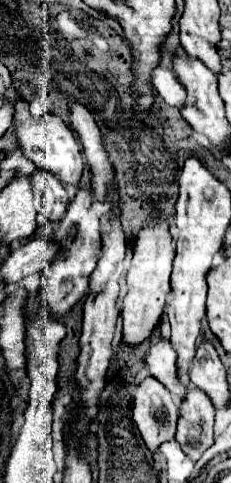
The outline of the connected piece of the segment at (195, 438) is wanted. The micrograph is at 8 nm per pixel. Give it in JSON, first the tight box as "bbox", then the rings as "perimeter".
{"bbox":[176,389,214,461],"perimeter":[[[202,389],[188,391],[184,401],[180,403],[176,439],[182,445],[182,451],[194,461],[198,461],[200,455],[214,443],[212,427],[214,405],[210,397]]]}

